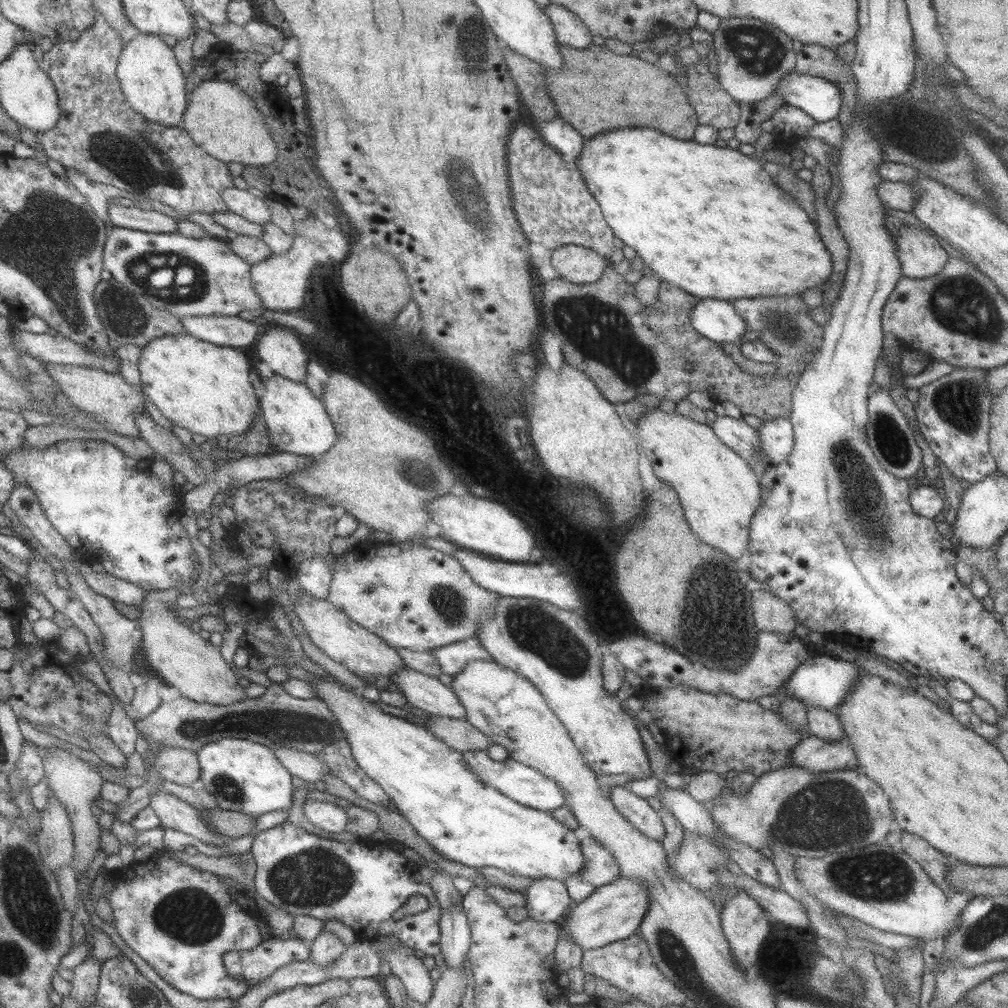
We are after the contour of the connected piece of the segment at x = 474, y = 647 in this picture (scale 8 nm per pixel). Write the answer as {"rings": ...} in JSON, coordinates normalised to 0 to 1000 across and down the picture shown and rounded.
{"rings":[[[470,631],[428,644],[427,648],[436,658],[437,668],[447,671],[454,668],[459,663],[459,660],[466,655],[489,656]]]}

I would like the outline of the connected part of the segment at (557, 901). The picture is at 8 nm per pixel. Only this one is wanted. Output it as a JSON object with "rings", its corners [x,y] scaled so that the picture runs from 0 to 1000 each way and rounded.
{"rings":[[[533,870],[519,886],[522,909],[531,915],[553,915],[566,896],[562,879],[555,872]]]}

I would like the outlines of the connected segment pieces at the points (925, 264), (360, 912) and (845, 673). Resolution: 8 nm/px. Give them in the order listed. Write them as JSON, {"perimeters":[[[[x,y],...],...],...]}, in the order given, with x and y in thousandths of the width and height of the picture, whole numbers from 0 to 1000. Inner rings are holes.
{"perimeters":[[[[895,221],[890,231],[889,248],[894,273],[900,276],[924,276],[932,273],[939,261],[940,252],[915,223]]],[[[287,814],[257,824],[251,830],[247,845],[251,848],[254,862],[252,882],[256,889],[275,901],[281,902],[288,909],[303,908],[314,913],[333,913],[349,921],[358,933],[370,936],[376,929],[389,927],[402,938],[418,942],[424,948],[432,948],[437,944],[437,899],[433,894],[429,881],[418,872],[415,859],[404,853],[396,844],[390,844],[378,837],[360,837],[356,831],[351,835],[317,831],[304,825]],[[409,887],[418,887],[425,893],[425,901],[421,905],[402,908],[399,912],[389,913],[388,906],[402,895]]],[[[804,651],[800,656],[792,659],[785,668],[783,675],[778,677],[775,683],[772,683],[773,688],[771,688],[771,691],[775,693],[784,690],[794,694],[794,697],[798,698],[799,702],[807,701],[826,705],[845,682],[849,671],[853,670],[854,667],[854,663],[847,658],[831,652]]]]}

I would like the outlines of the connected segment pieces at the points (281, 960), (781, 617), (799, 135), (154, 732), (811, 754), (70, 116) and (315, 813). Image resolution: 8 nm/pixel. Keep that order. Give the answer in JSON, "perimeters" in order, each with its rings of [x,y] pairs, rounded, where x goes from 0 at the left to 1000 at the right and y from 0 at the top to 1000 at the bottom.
{"perimeters":[[[[269,930],[260,933],[247,942],[227,943],[220,946],[219,952],[223,959],[223,964],[234,972],[242,972],[244,976],[254,977],[263,972],[274,960],[287,956],[289,953],[303,953],[306,950],[307,935],[300,932],[287,931],[285,933]]],[[[749,581],[747,613],[751,625],[785,628],[791,618],[787,604],[758,582]]],[[[777,103],[770,107],[769,111],[762,117],[767,123],[764,130],[766,134],[768,147],[772,146],[789,146],[798,135],[801,129],[810,122],[800,111],[793,109],[787,105]]],[[[269,678],[264,686],[255,692],[244,691],[238,695],[224,699],[208,699],[202,696],[191,696],[184,691],[176,691],[171,695],[160,696],[157,702],[142,713],[133,716],[135,729],[140,729],[147,739],[160,739],[160,742],[182,742],[195,747],[204,737],[215,736],[219,732],[239,732],[247,736],[255,736],[273,745],[275,741],[289,742],[305,747],[314,747],[323,739],[329,739],[336,733],[340,733],[340,726],[336,724],[330,708],[324,703],[324,699],[316,693],[293,692],[275,680]]],[[[807,729],[797,731],[785,744],[784,752],[783,759],[807,767],[840,765],[851,760],[850,751],[838,730],[830,737],[816,736]]],[[[95,12],[90,26],[83,28],[81,31],[78,37],[72,40],[72,42],[68,42],[66,39],[64,41],[53,41],[51,48],[42,54],[41,61],[39,61],[39,67],[51,78],[55,86],[58,97],[57,103],[60,109],[55,123],[50,128],[43,131],[35,131],[36,141],[41,143],[44,153],[46,153],[48,157],[52,157],[61,163],[64,168],[76,168],[77,170],[83,171],[94,181],[120,188],[123,193],[150,198],[157,206],[166,208],[178,216],[181,216],[185,210],[200,210],[210,213],[212,210],[226,209],[221,197],[218,196],[216,191],[220,187],[231,186],[230,175],[227,173],[227,170],[225,170],[223,162],[205,153],[197,144],[194,144],[183,127],[179,128],[178,126],[169,126],[150,121],[149,119],[143,118],[141,113],[134,111],[127,104],[127,101],[122,95],[117,77],[115,76],[116,59],[122,44],[120,38],[118,38],[118,34],[114,32],[115,30],[113,28],[110,28],[109,24],[106,24],[102,16]]],[[[303,795],[300,804],[303,813],[313,821],[332,827],[342,823],[344,809],[341,802],[322,795]]]]}

